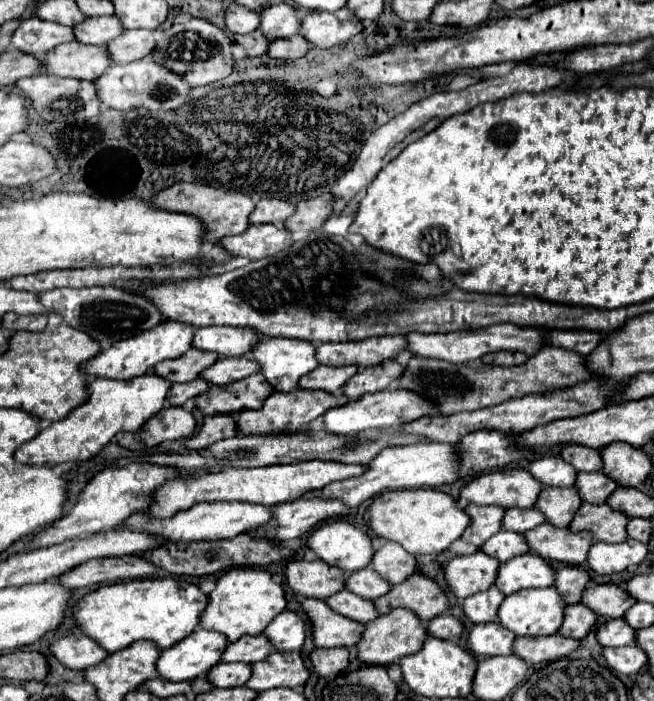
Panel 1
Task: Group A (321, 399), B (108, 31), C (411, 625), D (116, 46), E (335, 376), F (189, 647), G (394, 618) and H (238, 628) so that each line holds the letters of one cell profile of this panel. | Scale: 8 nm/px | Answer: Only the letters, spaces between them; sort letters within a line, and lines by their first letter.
A
B
C G
D
E
F
H

